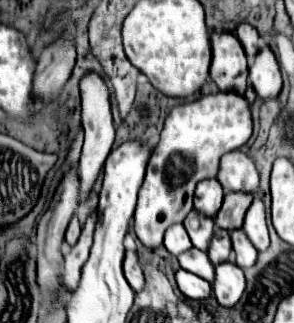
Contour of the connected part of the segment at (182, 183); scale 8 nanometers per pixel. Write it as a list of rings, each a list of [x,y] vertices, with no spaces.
[[[218,91],[214,95],[204,95],[196,101],[182,103],[170,111],[170,115],[166,117],[164,129],[160,133],[160,141],[148,161],[146,177],[144,177],[144,183],[138,193],[138,205],[136,205],[136,213],[134,213],[134,231],[136,231],[136,237],[142,241],[142,245],[146,245],[150,249],[162,245],[164,231],[174,223],[182,223],[184,217],[192,211],[192,197],[194,197],[196,183],[202,179],[216,177],[220,157],[242,147],[250,139],[250,135],[252,135],[250,103],[244,95],[238,95],[238,93]]]

